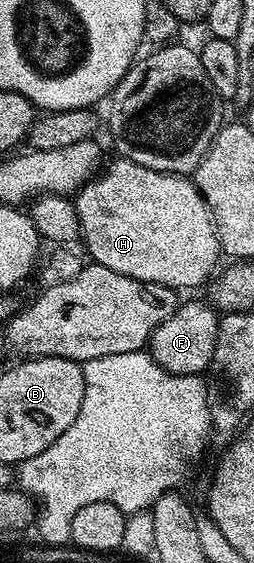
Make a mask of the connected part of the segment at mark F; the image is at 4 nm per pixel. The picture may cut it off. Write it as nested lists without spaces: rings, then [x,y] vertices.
[[[182,300],[176,311],[167,319],[163,319],[163,323],[159,323],[159,327],[155,327],[151,335],[148,352],[153,354],[153,358],[164,369],[175,375],[196,377],[204,374],[204,369],[208,370],[213,364],[221,317],[218,310],[208,300],[205,301]]]

